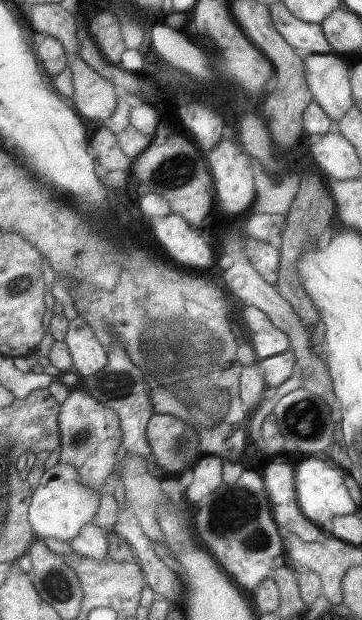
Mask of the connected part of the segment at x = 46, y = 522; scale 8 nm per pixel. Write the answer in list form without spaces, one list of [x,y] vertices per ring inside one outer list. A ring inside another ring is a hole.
[[[58,463],[56,467],[48,469],[40,477],[40,483],[32,493],[30,507],[28,507],[28,525],[30,525],[32,533],[36,535],[36,539],[40,539],[40,541],[58,539],[68,545],[70,539],[74,539],[78,535],[82,525],[94,523],[94,515],[100,507],[102,493],[104,493],[102,489],[98,493],[92,493],[92,489],[88,485],[80,485],[76,481],[76,469],[72,465]]]

